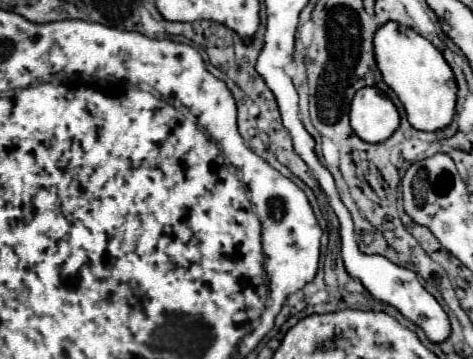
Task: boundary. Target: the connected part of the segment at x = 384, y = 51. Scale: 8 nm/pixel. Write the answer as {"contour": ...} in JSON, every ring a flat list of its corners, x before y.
{"contour":[[387,22,375,34,375,60,385,84,399,96,413,128,435,132,451,124,457,104,455,76,443,54,429,40,411,28,397,22]]}

